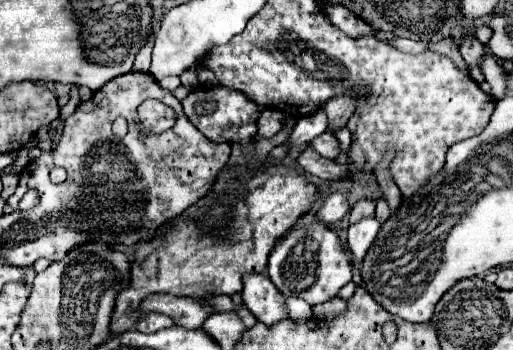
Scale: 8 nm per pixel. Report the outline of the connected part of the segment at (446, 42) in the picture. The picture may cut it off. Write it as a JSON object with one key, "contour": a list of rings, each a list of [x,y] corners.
{"contour":[[[442,38],[440,42],[436,42],[436,44],[428,46],[428,50],[450,56],[450,58],[460,66],[460,68],[464,68],[464,70],[468,72],[468,66],[462,62],[462,56],[460,56],[460,52],[458,52],[458,48],[456,48],[456,40],[454,40],[454,38]]]}

